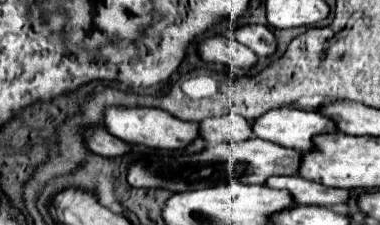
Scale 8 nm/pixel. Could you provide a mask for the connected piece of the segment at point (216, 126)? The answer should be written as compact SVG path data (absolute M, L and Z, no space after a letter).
M221 115L221 117L207 117L199 121L199 135L211 141L241 141L255 137L251 131L251 123L241 115Z

